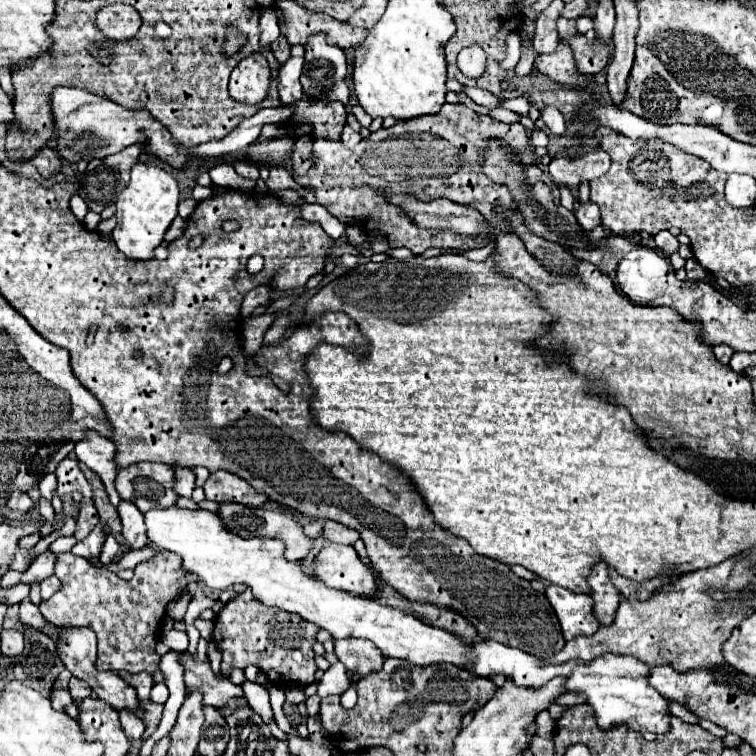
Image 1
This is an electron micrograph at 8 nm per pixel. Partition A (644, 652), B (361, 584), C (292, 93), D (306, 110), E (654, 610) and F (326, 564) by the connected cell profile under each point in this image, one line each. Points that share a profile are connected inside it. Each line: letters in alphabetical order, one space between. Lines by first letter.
A E
B F
C
D

